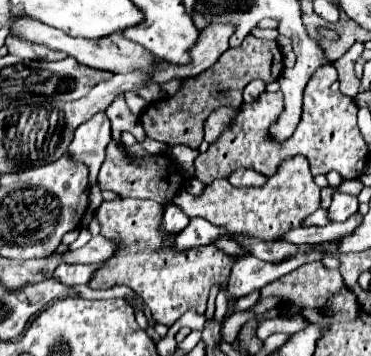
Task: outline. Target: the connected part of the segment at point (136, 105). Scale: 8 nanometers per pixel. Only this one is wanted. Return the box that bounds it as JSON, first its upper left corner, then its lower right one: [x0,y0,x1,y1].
[125,93,148,116]

